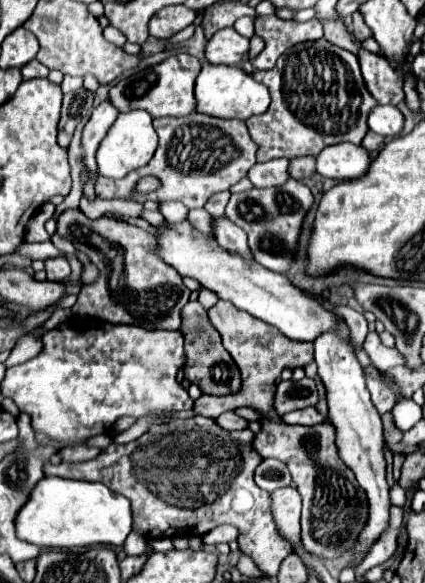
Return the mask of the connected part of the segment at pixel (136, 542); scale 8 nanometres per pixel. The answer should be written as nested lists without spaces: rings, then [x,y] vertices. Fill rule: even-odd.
[[[132,531],[123,545],[123,550],[128,556],[146,555],[149,557],[150,552],[147,549],[146,537],[139,531]]]

